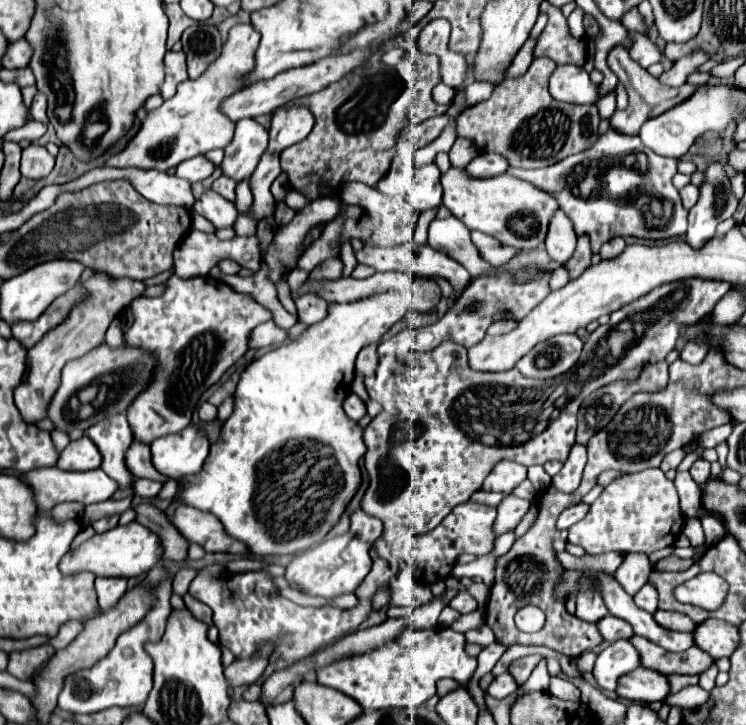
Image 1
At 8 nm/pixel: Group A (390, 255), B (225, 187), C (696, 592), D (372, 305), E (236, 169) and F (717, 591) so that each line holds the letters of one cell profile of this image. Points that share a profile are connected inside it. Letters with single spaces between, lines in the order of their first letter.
A
B
C F
D
E

